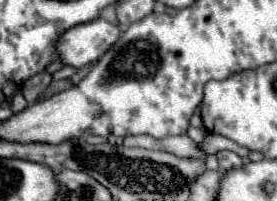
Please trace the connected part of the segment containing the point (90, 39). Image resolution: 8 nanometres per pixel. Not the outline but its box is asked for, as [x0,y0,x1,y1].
[56,19,120,67]

